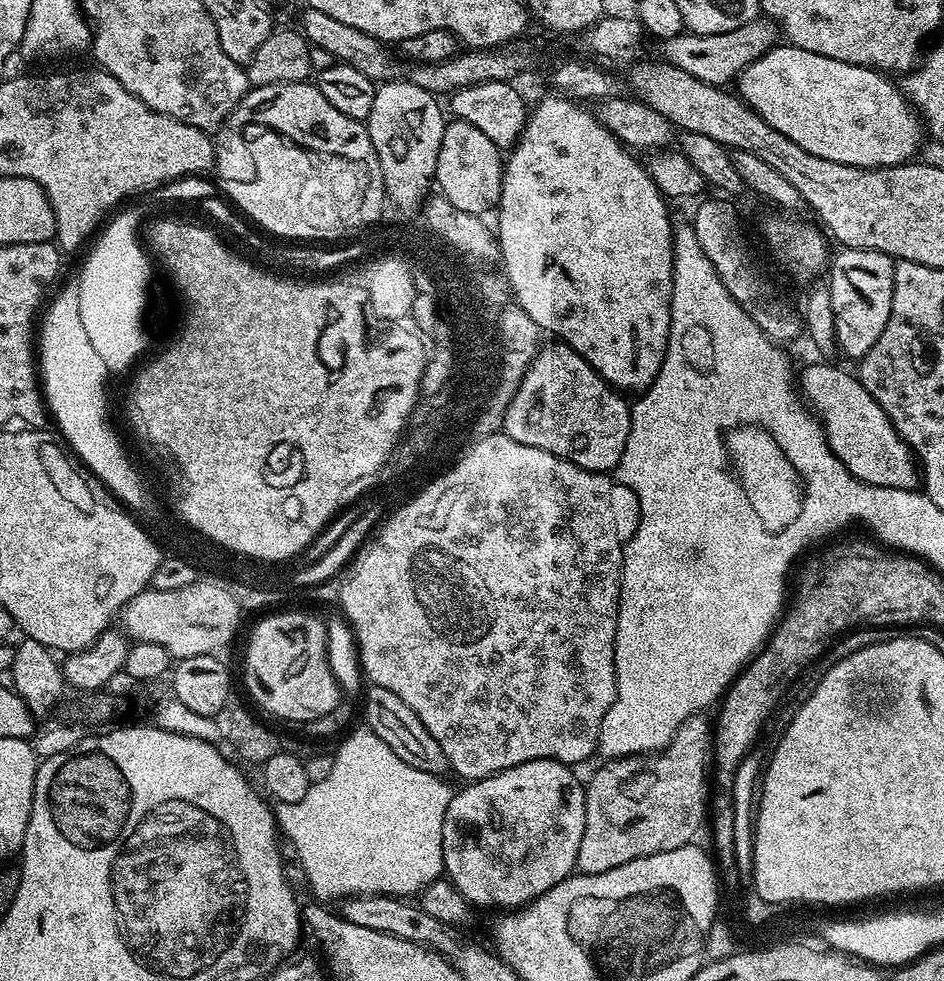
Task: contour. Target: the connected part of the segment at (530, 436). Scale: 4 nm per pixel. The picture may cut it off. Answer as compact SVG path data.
M563 342L541 347L524 372L524 378L505 412L503 435L522 442L522 446L538 446L558 458L574 462L591 472L611 473L622 458L626 438L630 434L632 409L629 401L611 384L607 384L581 356Z

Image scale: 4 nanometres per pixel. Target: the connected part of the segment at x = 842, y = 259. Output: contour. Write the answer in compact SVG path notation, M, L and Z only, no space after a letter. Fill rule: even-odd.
M841 247L839 251L837 256L835 253L831 257L826 272L836 327L835 347L842 355L849 356L852 362L858 362L868 353L870 346L878 342L878 334L882 334L892 313L896 264L892 257L878 250Z

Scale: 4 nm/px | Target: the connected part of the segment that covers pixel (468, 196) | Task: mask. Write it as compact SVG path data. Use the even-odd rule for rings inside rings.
M455 118L449 119L445 123L442 146L438 150L435 183L438 188L440 184L439 191L447 200L454 202L454 206L458 210L477 214L485 214L484 212L490 211L491 208L493 211L500 202L500 191L504 181L504 166L505 161L502 159L501 149L496 148L494 142L490 142L490 138L486 138L486 134L482 134L482 130L478 130L478 126Z

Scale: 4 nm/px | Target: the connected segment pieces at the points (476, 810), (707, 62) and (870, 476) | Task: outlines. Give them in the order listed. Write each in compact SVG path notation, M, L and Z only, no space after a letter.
M557 760L522 762L510 770L465 783L465 788L453 795L442 822L444 870L452 886L471 905L499 910L523 908L573 875L578 846L582 846L585 785L572 772L569 765Z
M757 18L738 26L734 30L726 30L718 34L698 34L687 30L680 32L674 38L663 41L659 45L663 63L673 64L686 74L694 74L704 84L717 86L727 85L727 80L737 77L744 68L753 64L762 54L781 43L782 32L773 21L767 18Z
M808 364L798 372L798 391L812 409L817 420L824 425L824 437L828 439L830 450L850 470L854 478L874 486L890 486L898 490L916 490L921 487L922 473L918 461L908 443L894 430L886 410L870 398L866 386L862 386L859 375L847 372L836 364Z

